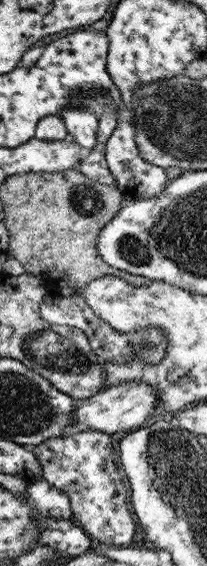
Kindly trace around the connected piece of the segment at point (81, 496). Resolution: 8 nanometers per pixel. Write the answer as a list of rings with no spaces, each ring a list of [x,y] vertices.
[[[80,430],[64,437],[46,439],[38,445],[28,444],[25,448],[35,454],[41,467],[43,479],[68,495],[73,520],[81,526],[88,536],[98,539],[102,546],[123,547],[131,542],[136,523],[130,512],[128,512],[130,511],[128,501],[126,501],[128,489],[124,485],[124,475],[118,472],[116,463],[112,458],[112,453],[114,453],[112,437],[106,433]]]

